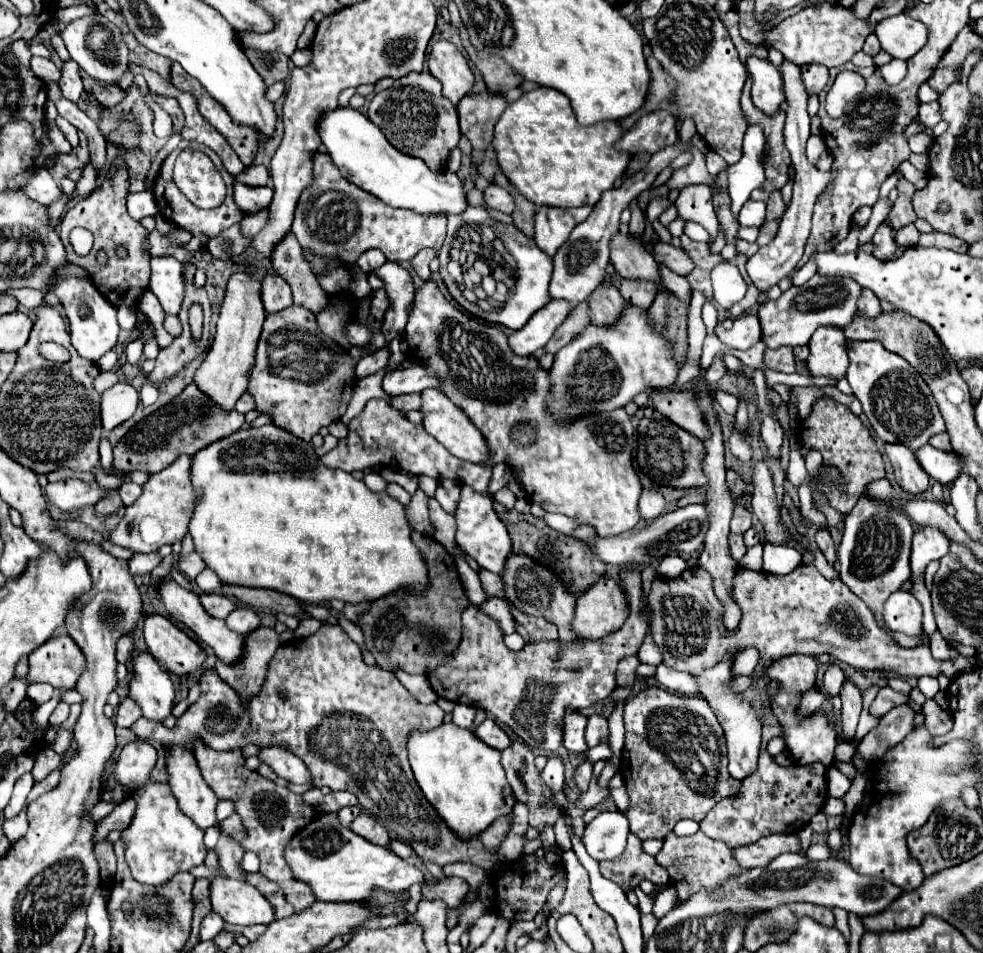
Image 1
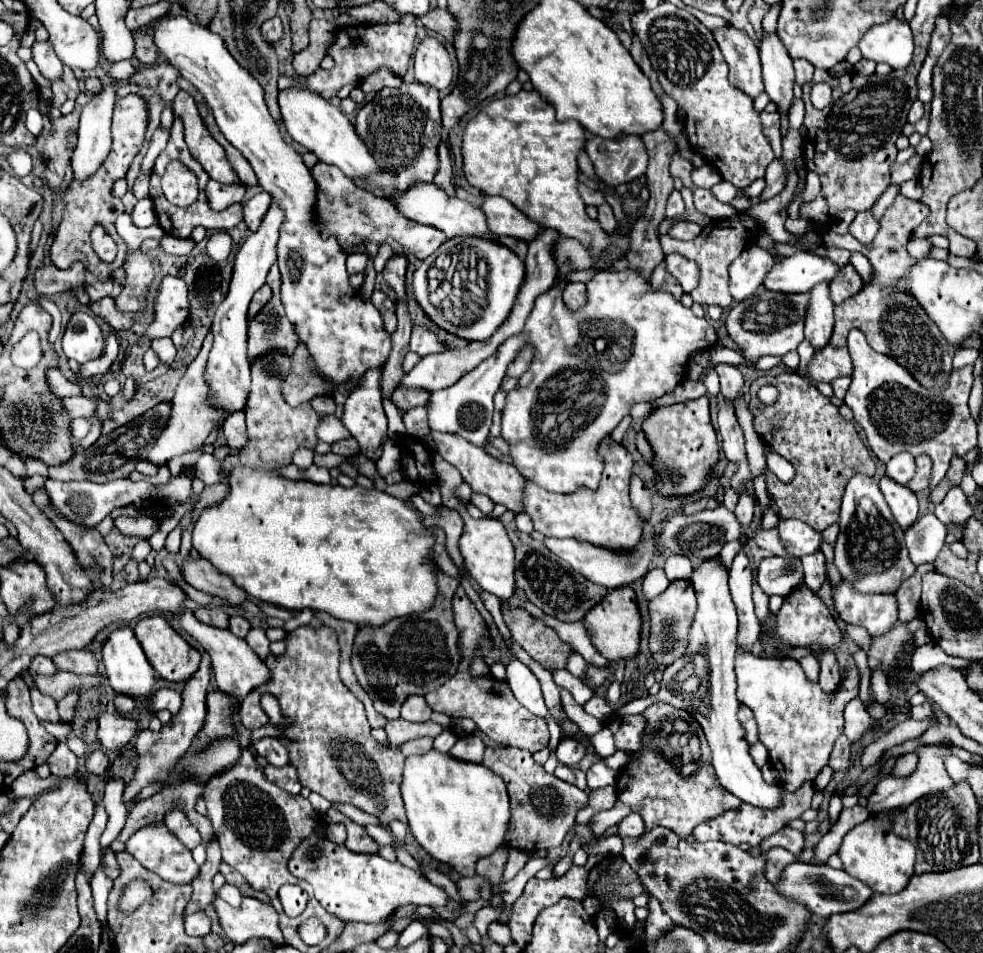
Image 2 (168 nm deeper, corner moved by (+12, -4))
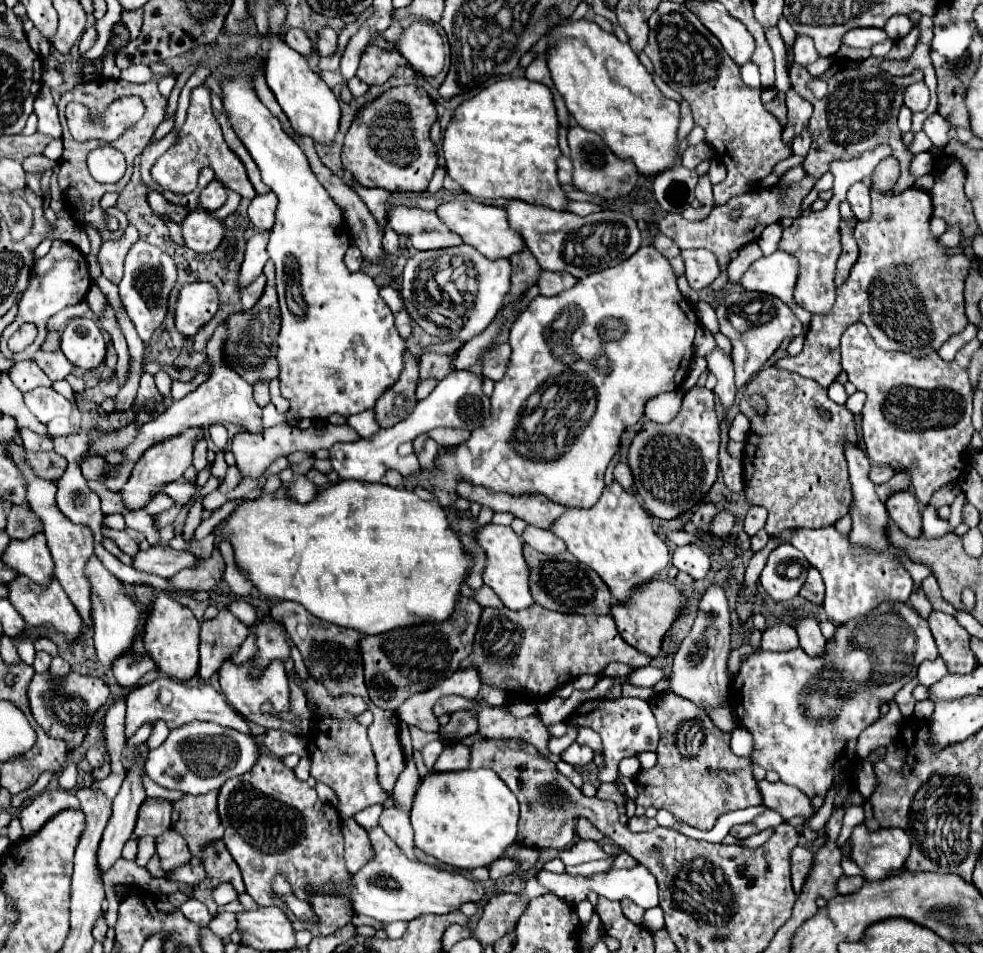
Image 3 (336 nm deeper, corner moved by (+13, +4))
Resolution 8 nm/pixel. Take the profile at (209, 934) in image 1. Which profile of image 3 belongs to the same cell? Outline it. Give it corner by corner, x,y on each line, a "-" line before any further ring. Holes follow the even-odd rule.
196,898
186,900
186,902
180,906
180,912
182,912
188,920
192,920
194,924
198,924
198,926
208,926
210,920
212,920
208,908
206,908
200,900
196,900

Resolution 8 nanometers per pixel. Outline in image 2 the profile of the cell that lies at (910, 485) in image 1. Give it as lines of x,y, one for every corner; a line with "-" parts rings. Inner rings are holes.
883,476
879,480
879,486
881,486
881,492
883,492
895,520
899,522
899,526
903,530
909,528
917,520
917,512
919,512
917,494
911,488
891,480
889,476

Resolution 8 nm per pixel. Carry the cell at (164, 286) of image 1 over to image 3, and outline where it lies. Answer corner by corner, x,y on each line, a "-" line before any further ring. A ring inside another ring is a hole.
210,282
184,284
176,306
176,328
184,336
194,336
218,310
218,292

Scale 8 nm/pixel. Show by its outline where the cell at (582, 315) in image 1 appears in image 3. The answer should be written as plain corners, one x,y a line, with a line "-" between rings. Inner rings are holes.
494,344
490,350
482,354
482,376
490,380
500,380
506,372
506,364
510,360
510,346
508,344

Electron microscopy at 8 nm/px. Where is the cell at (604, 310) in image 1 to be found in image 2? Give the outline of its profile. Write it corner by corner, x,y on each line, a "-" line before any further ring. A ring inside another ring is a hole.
571,282
563,290
563,300
569,310
579,310
587,302
587,286
583,282

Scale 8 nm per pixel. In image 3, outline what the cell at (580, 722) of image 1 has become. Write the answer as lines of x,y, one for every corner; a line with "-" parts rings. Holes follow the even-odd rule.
572,744
568,750
562,752
562,760
572,764
572,766
586,766
594,760
594,752
588,746
580,746
580,744

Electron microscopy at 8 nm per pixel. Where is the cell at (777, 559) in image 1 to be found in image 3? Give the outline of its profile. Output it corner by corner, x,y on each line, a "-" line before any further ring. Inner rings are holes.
784,544
770,554
762,570
760,584
776,602
786,602
800,592
806,582
808,568
810,564
806,564
802,552
790,544

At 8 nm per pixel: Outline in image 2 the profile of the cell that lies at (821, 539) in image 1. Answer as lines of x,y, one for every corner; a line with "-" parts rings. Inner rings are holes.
817,550
813,554
805,554
801,558
801,562
805,568
805,584
817,592
821,588
821,584
825,582
825,556
823,556
823,552

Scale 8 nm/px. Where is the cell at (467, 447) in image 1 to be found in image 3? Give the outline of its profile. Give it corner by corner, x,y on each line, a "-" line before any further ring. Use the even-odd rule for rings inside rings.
458,484
458,494
470,502
478,502
494,512
508,512
524,520
530,526
550,530
550,526
564,514
560,504
550,504
544,496
506,496
498,492
486,492
486,488
472,488
472,484

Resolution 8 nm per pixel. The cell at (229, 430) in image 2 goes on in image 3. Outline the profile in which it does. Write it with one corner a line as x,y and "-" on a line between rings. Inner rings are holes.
322,422
322,426
312,424
308,430
298,430
296,426
288,426
288,424
278,424
268,428
266,432
262,432
262,436
254,436
250,432
242,432
232,440
232,454
236,456
236,466
244,478
258,478
264,474
264,470
280,456
288,456
296,450
300,452
310,452
316,454
318,450
328,450
332,448
336,442
352,442
358,440
358,432
354,428
350,428
348,424
344,426
332,426
330,422

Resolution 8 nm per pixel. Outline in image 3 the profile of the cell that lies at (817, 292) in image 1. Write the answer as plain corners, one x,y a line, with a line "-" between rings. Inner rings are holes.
732,292
728,296
724,296
724,300
716,306
716,316
718,316
718,324
720,324
720,332
732,342
732,360
734,360
734,368
736,368
736,388
744,388
750,378
762,370
764,362
780,348
782,340
786,336
802,336
803,335
803,325
798,322
798,318
792,314
790,308
786,308
786,304
782,304
782,300
774,298
774,296
766,296
766,294
760,294
760,292
-
736,314
736,316
744,316
746,320
742,322
748,322
748,328
746,330
738,330
732,326
730,322
730,316

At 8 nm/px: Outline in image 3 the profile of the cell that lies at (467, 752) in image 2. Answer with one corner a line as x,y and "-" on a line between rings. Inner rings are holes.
452,742
446,744
440,758
432,766
432,772
456,772
456,770
466,770
470,764
470,750
462,742

